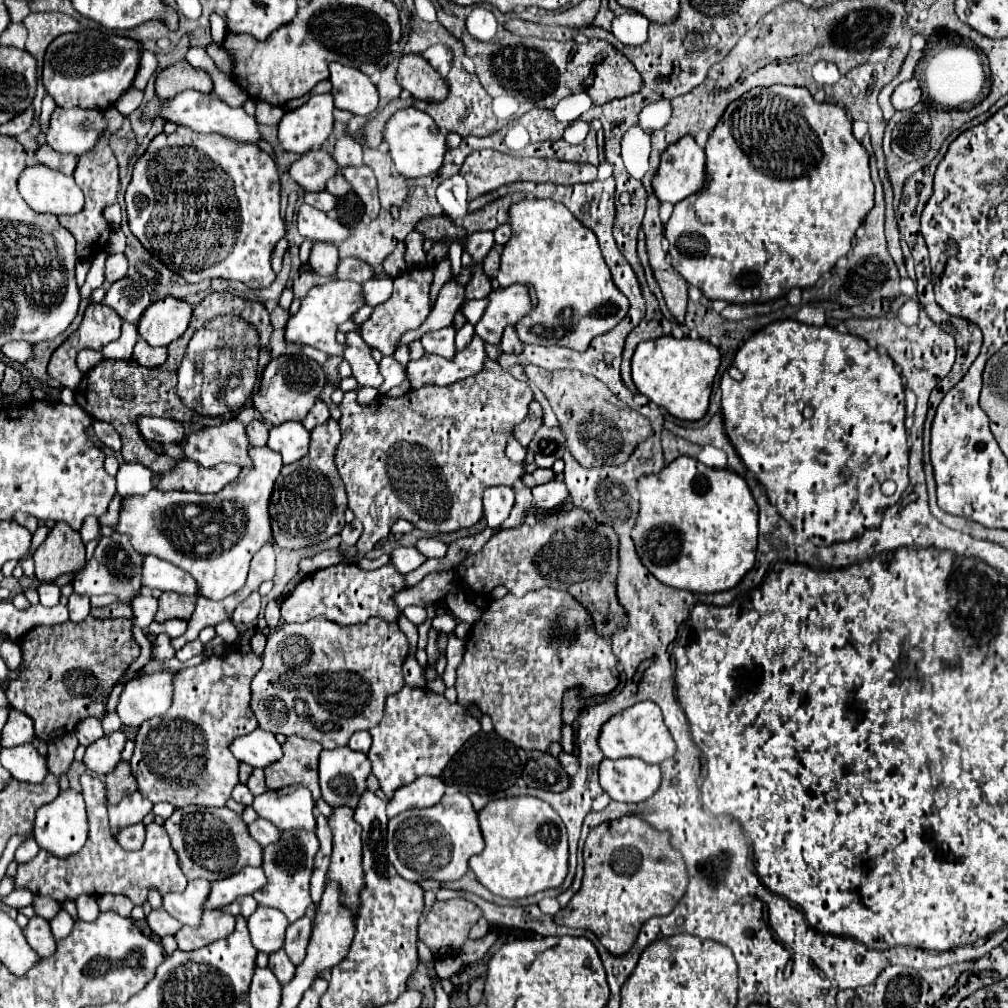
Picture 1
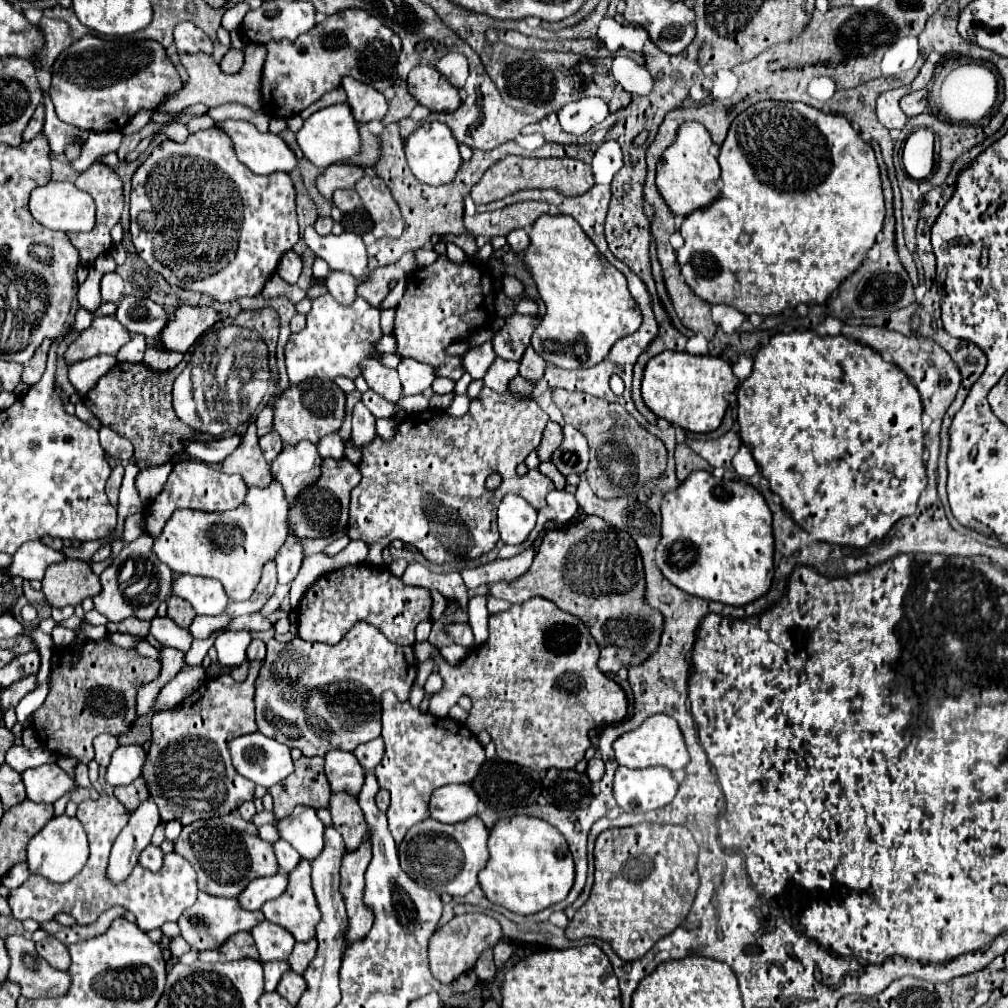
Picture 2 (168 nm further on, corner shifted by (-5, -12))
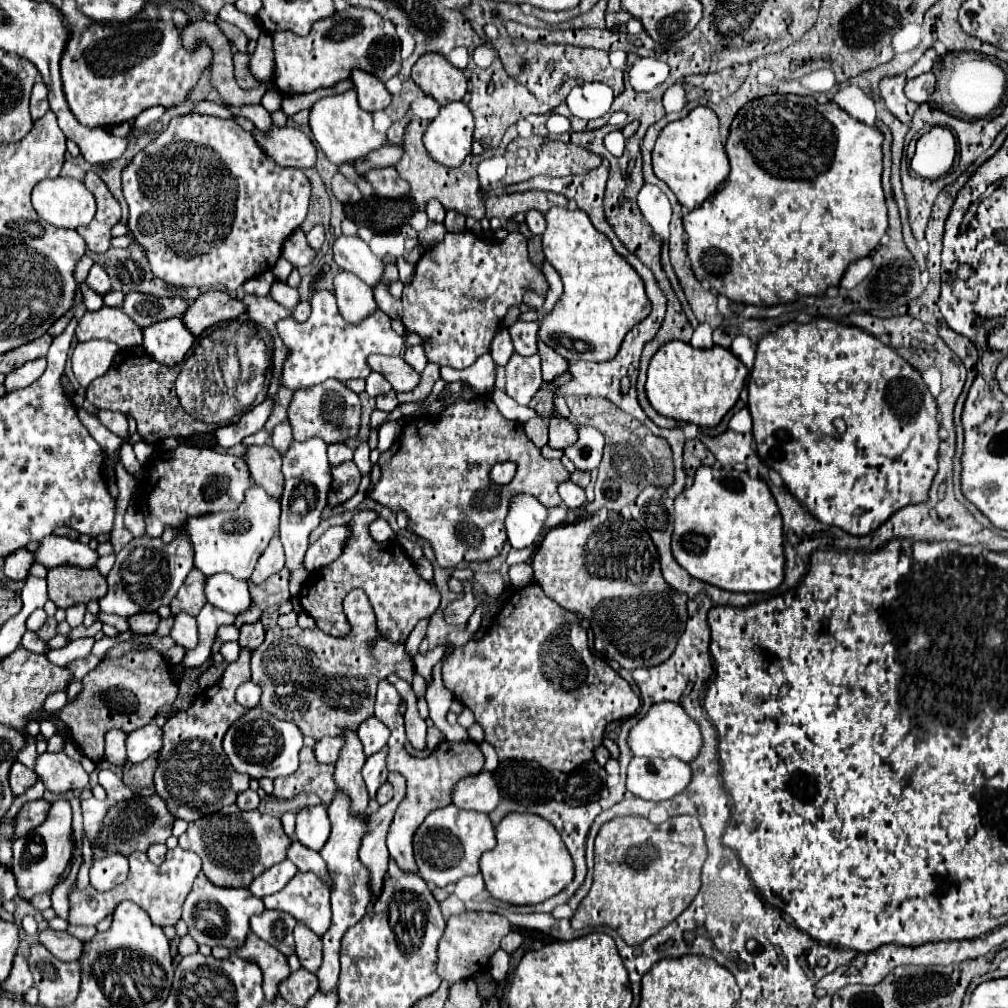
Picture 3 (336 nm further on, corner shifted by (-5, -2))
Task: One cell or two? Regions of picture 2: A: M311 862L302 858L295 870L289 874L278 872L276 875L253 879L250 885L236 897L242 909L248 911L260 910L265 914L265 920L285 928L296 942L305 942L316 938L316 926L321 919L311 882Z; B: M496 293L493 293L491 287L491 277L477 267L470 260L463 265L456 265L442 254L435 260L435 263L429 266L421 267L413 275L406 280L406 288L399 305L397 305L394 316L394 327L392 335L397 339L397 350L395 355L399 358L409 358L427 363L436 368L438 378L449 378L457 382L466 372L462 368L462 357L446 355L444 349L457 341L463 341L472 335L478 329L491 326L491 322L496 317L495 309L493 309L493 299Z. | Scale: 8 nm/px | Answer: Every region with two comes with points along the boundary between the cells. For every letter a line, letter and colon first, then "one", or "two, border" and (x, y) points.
A: two, border (288, 874), (284, 890), (275, 898), (267, 900), (260, 909)
B: one

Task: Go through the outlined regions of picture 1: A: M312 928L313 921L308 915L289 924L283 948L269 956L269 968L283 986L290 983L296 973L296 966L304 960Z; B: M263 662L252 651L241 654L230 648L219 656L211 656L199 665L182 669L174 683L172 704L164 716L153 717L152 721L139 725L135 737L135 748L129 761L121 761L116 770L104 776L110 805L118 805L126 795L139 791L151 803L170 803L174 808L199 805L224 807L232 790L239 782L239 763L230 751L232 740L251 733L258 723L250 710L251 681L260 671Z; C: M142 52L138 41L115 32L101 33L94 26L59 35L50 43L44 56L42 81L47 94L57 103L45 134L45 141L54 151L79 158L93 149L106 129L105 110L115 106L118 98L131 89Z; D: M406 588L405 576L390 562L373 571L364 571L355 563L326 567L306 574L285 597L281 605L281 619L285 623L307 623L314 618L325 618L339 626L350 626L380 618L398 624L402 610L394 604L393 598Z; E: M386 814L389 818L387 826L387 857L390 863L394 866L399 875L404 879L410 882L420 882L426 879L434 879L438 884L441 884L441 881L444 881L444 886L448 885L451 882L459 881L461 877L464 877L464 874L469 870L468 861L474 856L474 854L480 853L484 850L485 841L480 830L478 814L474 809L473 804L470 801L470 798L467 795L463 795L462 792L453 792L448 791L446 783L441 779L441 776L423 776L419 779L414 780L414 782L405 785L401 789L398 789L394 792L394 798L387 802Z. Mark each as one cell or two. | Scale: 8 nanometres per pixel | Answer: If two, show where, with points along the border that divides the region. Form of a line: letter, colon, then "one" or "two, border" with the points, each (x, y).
A: two, border (283, 948), (285, 955), (295, 966)
B: two, border (129, 761), (137, 784), (137, 790)
C: two, border (57, 107), (66, 109), (73, 107), (97, 109), (104, 112)
D: one
E: two, border (447, 790), (435, 804), (404, 810), (389, 819)

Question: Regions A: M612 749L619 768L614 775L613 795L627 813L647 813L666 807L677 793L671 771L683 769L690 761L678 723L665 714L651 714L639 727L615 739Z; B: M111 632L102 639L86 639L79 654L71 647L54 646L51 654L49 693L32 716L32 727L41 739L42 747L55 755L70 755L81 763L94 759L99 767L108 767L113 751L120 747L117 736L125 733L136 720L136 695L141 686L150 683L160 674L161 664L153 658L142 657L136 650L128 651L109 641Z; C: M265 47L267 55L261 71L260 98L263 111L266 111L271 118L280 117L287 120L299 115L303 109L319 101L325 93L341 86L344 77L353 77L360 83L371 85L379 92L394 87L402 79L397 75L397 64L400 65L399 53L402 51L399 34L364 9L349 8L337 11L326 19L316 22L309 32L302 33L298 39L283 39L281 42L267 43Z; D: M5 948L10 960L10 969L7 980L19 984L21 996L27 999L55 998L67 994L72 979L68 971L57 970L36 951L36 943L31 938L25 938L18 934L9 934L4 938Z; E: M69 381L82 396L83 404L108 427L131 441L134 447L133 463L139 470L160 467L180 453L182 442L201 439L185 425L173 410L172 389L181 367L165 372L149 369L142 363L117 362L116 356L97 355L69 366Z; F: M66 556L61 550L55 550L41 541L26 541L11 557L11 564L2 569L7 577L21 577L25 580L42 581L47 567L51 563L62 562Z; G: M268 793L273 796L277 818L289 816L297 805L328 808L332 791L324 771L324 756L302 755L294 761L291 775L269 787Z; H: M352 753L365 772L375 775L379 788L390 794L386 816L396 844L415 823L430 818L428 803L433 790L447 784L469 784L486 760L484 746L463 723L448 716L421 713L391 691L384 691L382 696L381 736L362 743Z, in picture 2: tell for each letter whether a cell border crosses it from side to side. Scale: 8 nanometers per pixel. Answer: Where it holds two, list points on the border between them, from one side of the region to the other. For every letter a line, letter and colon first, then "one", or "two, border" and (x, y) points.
A: two, border (619, 766), (642, 768), (659, 765), (664, 766), (670, 771)
B: two, border (116, 736), (104, 732), (100, 733), (91, 743), (94, 758)
C: one
D: one
E: two, border (117, 363), (99, 379), (82, 396)
F: one
G: one
H: two, border (380, 736), (383, 744), (383, 754), (382, 758), (372, 769), (372, 772)

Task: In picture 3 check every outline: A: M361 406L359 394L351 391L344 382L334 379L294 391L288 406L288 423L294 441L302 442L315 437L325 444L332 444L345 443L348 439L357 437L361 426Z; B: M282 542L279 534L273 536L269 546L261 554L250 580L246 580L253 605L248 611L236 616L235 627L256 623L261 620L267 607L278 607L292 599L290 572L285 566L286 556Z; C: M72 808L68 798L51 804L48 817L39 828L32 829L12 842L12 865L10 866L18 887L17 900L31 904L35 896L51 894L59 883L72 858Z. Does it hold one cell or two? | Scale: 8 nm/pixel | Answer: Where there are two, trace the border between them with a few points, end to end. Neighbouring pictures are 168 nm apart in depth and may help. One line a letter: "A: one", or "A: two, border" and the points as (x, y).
A: one
B: two, border (284, 566), (259, 584), (249, 580)
C: one

